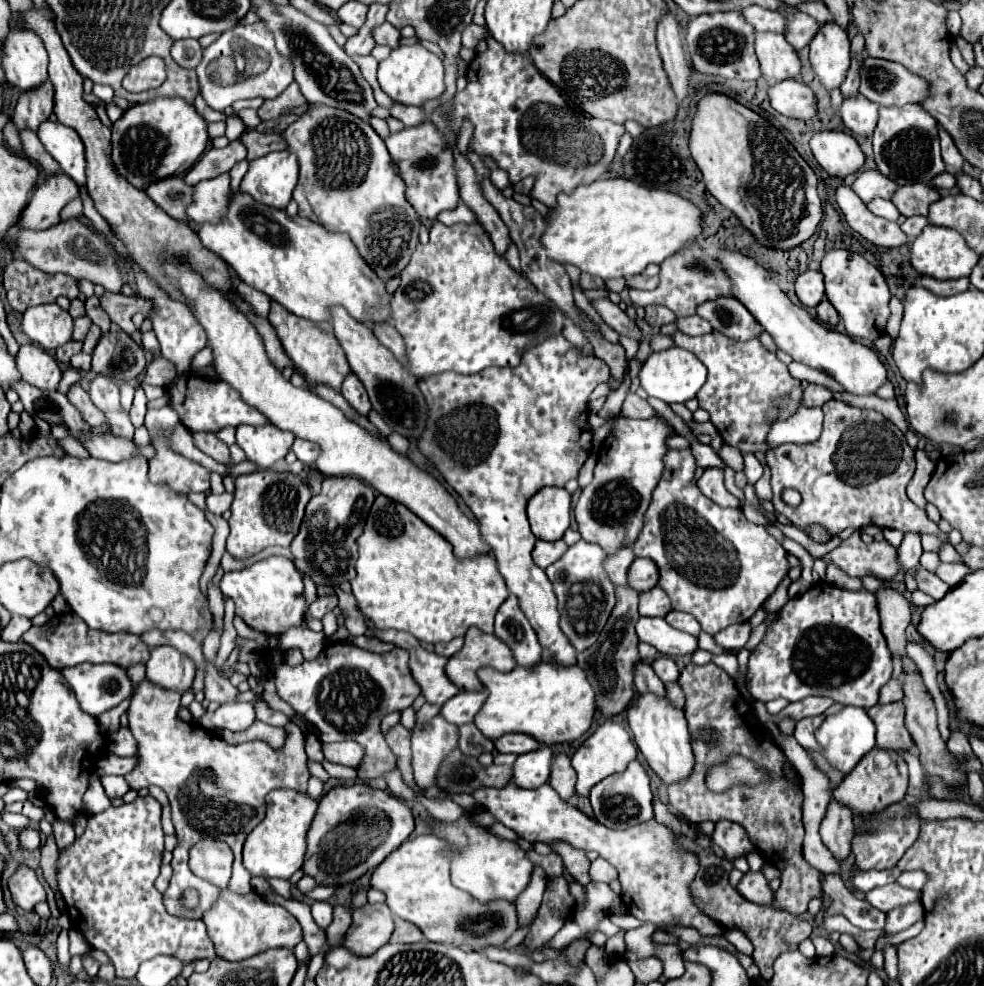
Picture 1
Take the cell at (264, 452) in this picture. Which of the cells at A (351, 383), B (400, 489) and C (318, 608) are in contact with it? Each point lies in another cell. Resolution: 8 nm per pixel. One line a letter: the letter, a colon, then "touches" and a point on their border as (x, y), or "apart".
A: apart
B: touches (282, 429)
C: apart

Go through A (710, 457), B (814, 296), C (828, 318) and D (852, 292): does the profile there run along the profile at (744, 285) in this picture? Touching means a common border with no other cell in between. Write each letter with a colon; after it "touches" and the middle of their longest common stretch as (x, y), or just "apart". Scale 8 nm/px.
A: apart
B: touches (803, 305)
C: touches (824, 324)
D: touches (855, 339)

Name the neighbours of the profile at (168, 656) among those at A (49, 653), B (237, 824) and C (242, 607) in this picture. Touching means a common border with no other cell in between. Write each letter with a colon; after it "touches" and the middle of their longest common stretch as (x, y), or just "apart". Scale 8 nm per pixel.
A: touches (149, 656)
B: touches (162, 687)
C: apart

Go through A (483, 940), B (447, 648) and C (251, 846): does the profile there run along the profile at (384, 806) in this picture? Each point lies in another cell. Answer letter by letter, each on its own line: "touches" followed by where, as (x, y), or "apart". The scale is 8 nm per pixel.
A: touches (390, 853)
B: apart
C: touches (306, 834)

